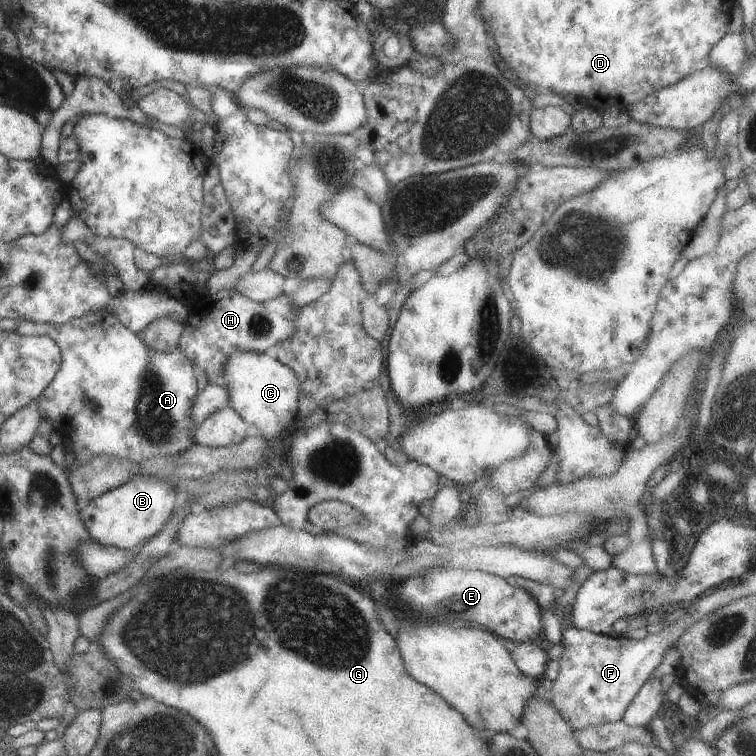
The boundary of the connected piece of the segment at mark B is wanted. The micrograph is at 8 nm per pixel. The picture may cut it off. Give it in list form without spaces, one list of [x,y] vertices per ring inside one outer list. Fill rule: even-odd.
[[[151,475],[151,478],[129,479],[118,487],[101,493],[91,499],[78,512],[78,516],[92,541],[101,546],[130,550],[155,536],[163,528],[178,502],[175,490],[165,480]]]

